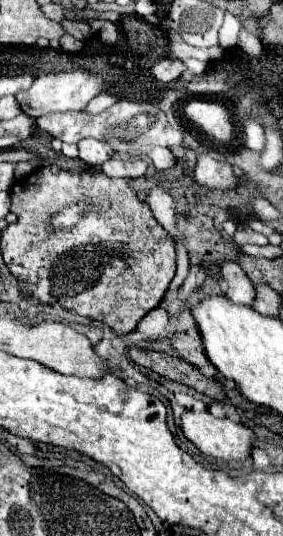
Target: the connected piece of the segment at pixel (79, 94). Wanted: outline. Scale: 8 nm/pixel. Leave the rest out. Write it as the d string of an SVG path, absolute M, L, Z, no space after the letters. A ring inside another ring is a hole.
M72 70L72 72L60 72L60 74L42 74L34 80L34 84L16 94L16 100L24 114L30 118L40 118L44 114L52 112L68 112L68 110L84 110L84 106L102 92L102 78L92 72Z

